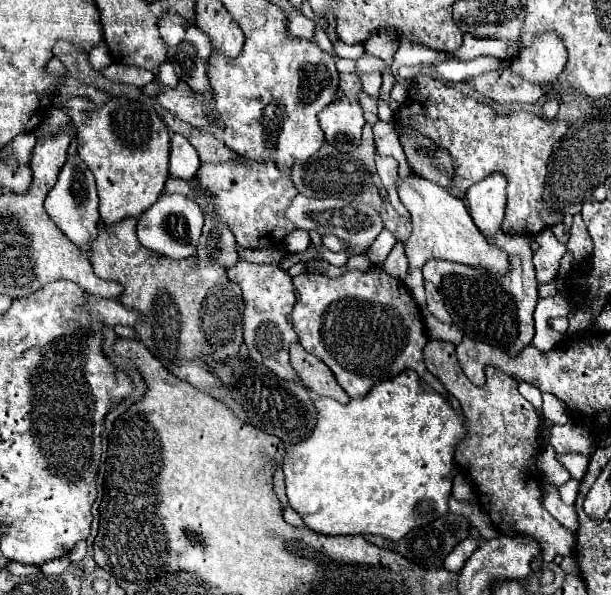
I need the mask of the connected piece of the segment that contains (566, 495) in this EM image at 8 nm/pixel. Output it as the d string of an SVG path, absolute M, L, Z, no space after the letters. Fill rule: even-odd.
M574 479L566 481L564 485L560 485L560 487L558 487L560 499L562 499L566 505L574 505L574 501L576 501L576 495L578 495L579 492L579 487L579 481L574 481Z

